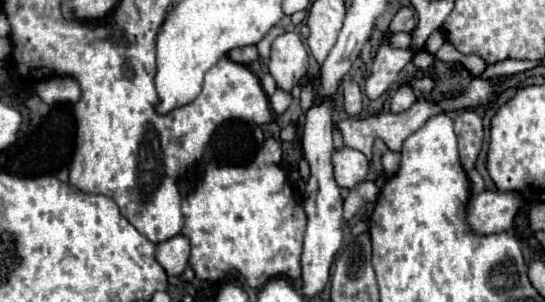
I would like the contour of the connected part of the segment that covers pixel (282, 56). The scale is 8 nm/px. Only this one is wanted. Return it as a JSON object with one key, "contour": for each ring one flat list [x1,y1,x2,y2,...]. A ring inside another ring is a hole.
{"contour":[[287,31,273,41,269,73,277,81,277,87,287,93,305,77,307,49,297,31]]}

